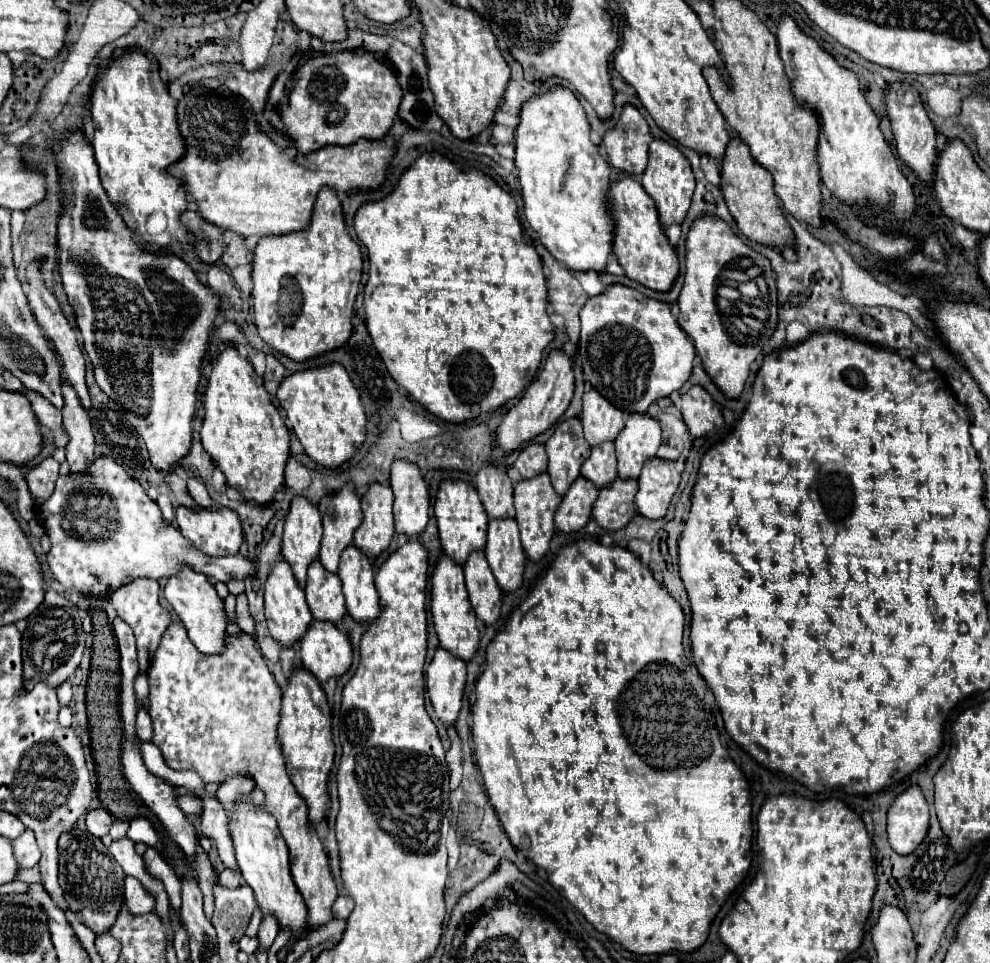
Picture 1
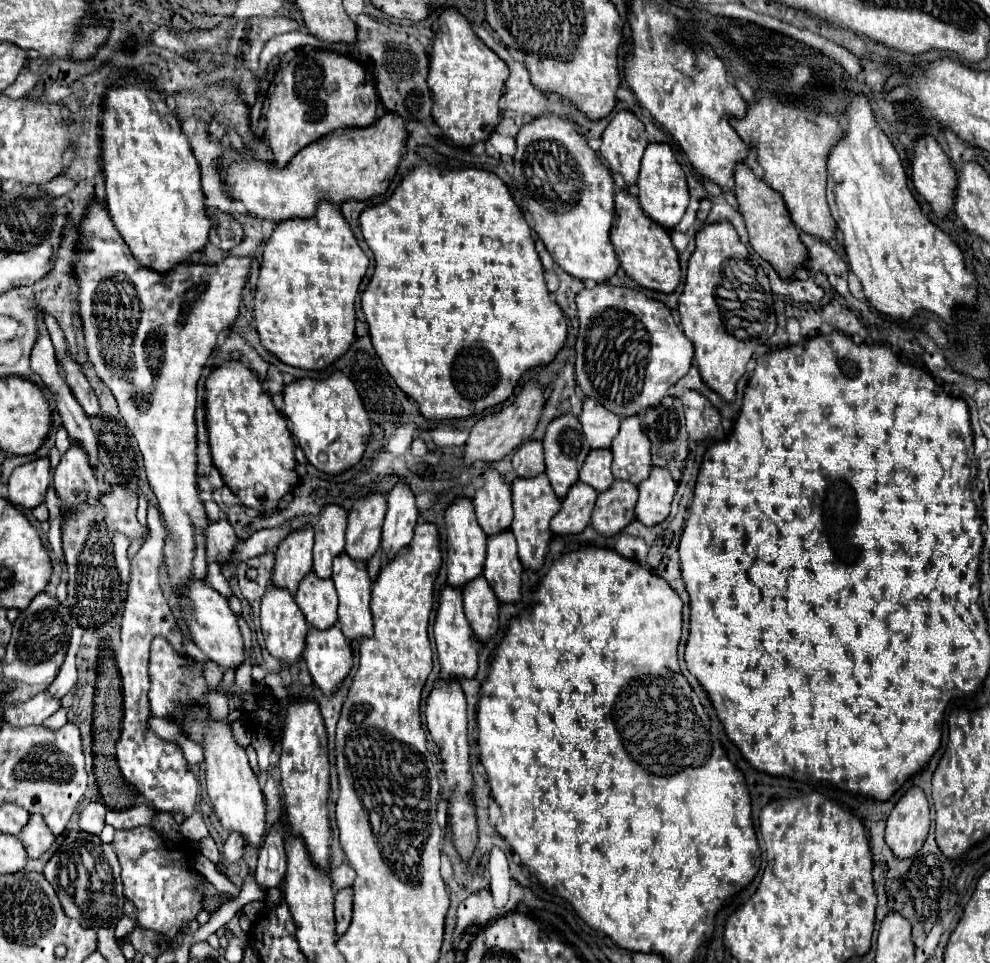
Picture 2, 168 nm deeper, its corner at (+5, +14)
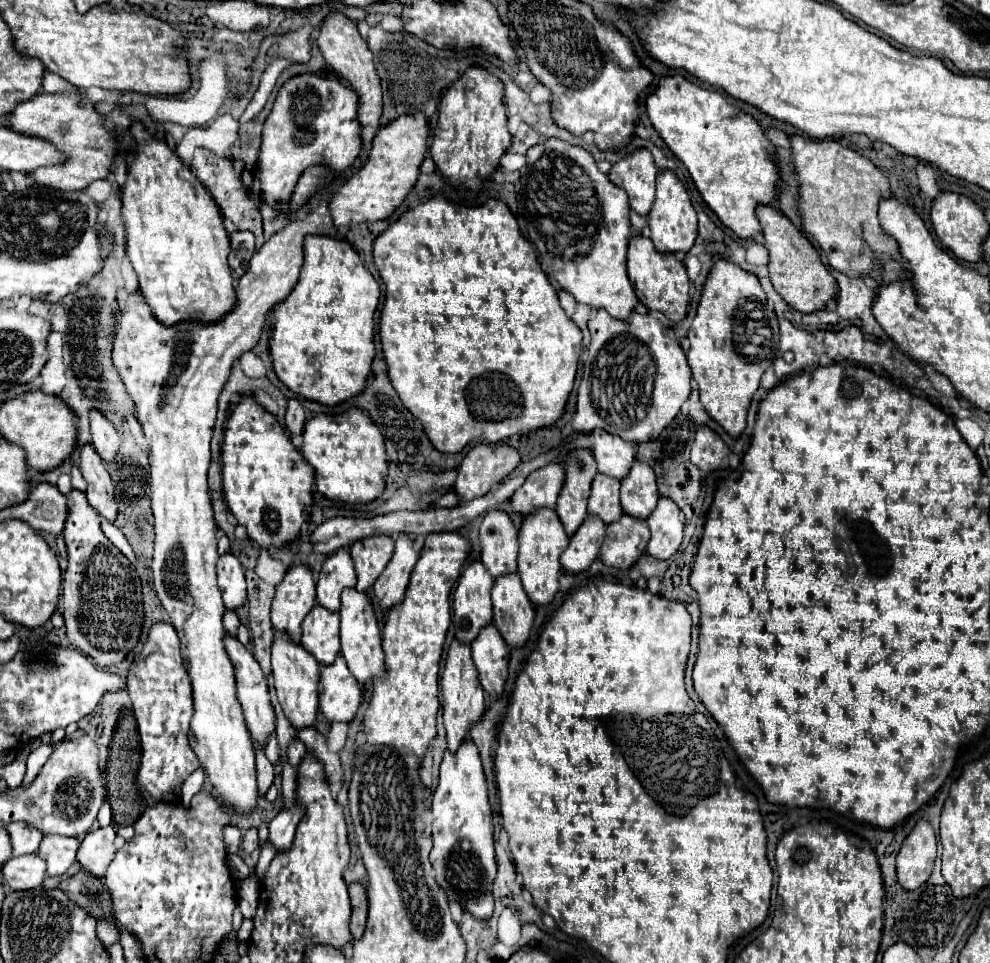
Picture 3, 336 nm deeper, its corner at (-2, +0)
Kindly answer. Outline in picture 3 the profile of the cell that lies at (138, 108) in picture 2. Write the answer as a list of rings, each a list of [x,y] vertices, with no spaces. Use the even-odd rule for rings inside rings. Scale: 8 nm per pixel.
[[[134,124],[132,134],[138,142],[138,152],[128,168],[122,196],[122,214],[128,234],[126,252],[138,274],[144,300],[148,302],[156,320],[160,320],[164,326],[174,326],[186,320],[214,324],[230,314],[236,306],[234,278],[226,260],[230,252],[230,240],[222,224],[222,214],[216,202],[210,198],[208,190],[204,190],[194,172],[180,162],[178,154],[174,154],[166,142],[152,138],[142,124]]]

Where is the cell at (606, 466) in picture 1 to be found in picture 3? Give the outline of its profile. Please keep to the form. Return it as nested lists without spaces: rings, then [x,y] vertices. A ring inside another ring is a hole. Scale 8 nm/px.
[[[604,474],[594,478],[592,494],[588,498],[588,514],[598,516],[604,524],[616,522],[616,518],[620,518],[620,482],[616,478]]]

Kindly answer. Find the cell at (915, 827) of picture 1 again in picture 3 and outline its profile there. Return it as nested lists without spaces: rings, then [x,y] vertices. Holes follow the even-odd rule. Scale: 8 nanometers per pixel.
[[[920,820],[898,852],[896,870],[902,888],[916,890],[922,884],[926,884],[926,880],[932,874],[934,860],[936,860],[934,830],[926,820]]]

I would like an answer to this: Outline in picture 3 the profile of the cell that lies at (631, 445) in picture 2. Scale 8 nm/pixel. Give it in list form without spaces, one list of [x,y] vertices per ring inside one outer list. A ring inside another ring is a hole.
[[[644,462],[632,464],[630,474],[622,480],[620,502],[624,514],[632,514],[634,518],[646,520],[648,514],[652,514],[658,502],[658,490],[656,476],[650,466],[646,466]]]

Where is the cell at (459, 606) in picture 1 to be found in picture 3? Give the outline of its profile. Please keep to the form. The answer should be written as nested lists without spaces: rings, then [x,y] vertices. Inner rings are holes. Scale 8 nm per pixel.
[[[458,640],[452,642],[440,686],[442,686],[442,718],[444,718],[446,738],[448,738],[448,750],[454,754],[458,746],[468,738],[472,726],[484,714],[484,690],[480,688],[480,682],[478,682],[478,672],[472,662],[470,646],[460,644]]]

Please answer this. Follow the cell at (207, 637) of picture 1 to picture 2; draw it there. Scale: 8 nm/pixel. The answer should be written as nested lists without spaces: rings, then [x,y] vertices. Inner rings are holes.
[[[187,580],[181,588],[175,590],[179,600],[181,620],[191,632],[193,642],[221,668],[237,668],[243,662],[243,640],[237,626],[237,618],[231,612],[227,598],[215,592],[205,580]]]

